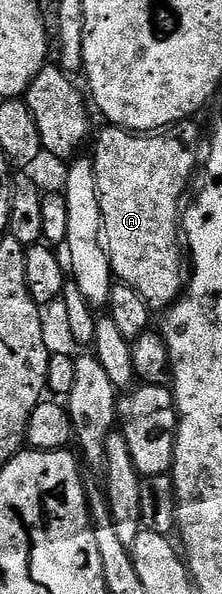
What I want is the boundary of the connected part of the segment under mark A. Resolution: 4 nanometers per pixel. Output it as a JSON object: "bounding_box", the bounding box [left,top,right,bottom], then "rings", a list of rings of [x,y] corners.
{"bounding_box":[93,127,198,311],"rings":[[[181,127],[176,130],[177,137],[165,137],[169,135],[138,135],[128,131],[109,131],[113,133],[101,133],[97,137],[97,154],[93,157],[93,173],[97,176],[97,189],[95,196],[99,199],[101,208],[101,227],[103,230],[103,240],[105,248],[109,250],[109,265],[113,268],[113,276],[122,285],[134,289],[135,292],[149,304],[150,310],[165,311],[170,308],[182,296],[183,290],[187,285],[187,269],[181,266],[181,249],[183,253],[183,204],[181,196],[185,193],[185,188],[189,185],[189,180],[193,177],[193,172],[198,172],[197,153],[185,141],[193,141],[197,133],[193,129]]]}

